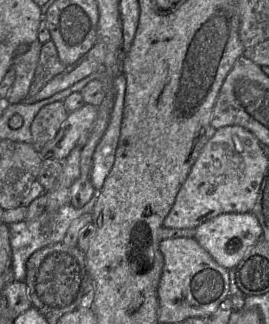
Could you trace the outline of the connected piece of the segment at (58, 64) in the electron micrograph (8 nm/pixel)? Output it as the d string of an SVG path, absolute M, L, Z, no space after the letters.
M49 40L42 44L40 57L27 97L37 94L50 80L61 74L65 69L66 66L60 61L54 43Z

